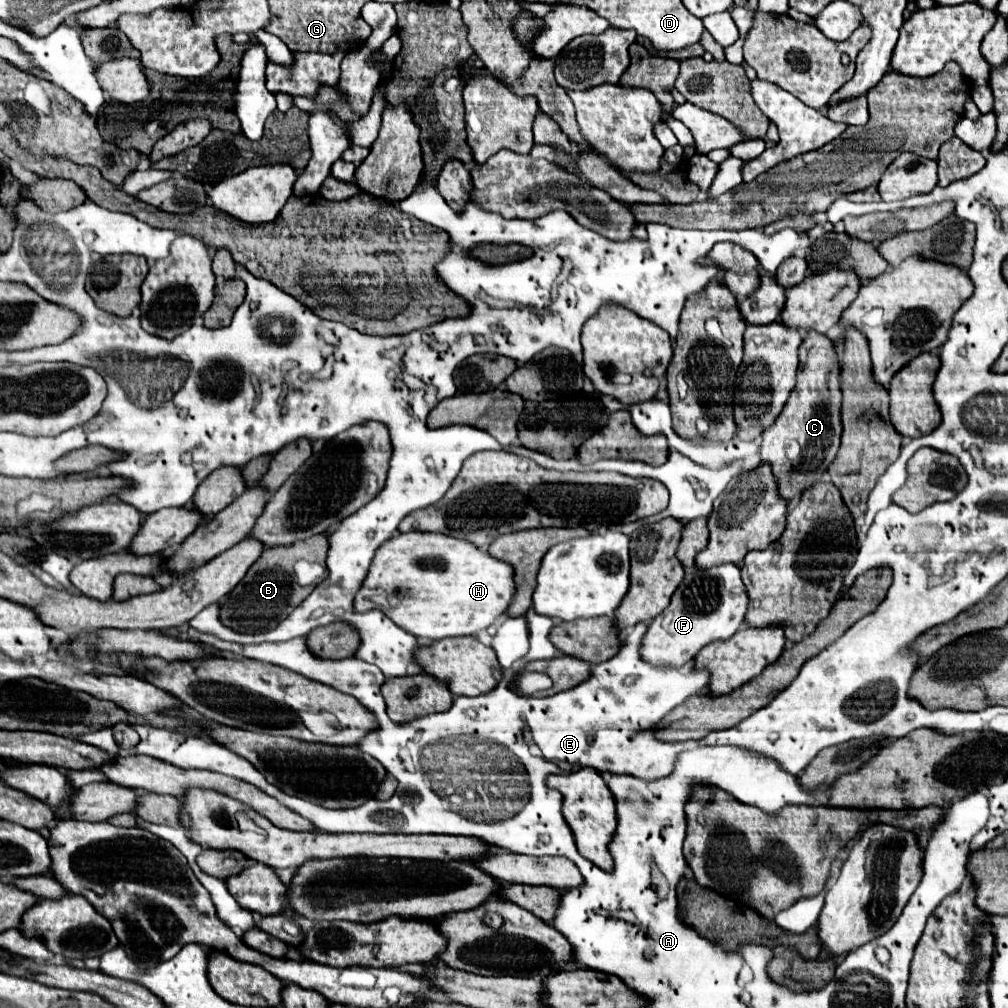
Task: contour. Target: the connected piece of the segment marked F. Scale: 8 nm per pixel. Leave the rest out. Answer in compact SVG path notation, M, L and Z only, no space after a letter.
M719 565L711 569L687 571L683 583L671 597L669 607L653 619L641 643L641 659L651 665L681 667L717 639L729 639L743 623L747 613L747 591L737 565Z

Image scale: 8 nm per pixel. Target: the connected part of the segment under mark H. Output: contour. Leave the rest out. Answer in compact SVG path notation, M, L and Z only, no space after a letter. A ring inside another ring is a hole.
M409 531L391 537L377 549L369 573L355 595L353 609L357 613L379 609L407 633L435 641L475 635L487 629L509 607L515 593L513 587L511 565L479 551L473 543L441 533ZM381 593L387 597L385 605L371 599Z

